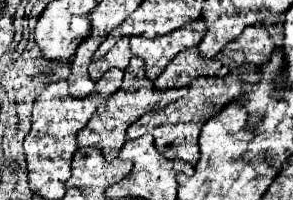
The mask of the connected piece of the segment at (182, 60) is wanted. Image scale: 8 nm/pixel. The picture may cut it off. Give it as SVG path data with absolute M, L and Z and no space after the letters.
M198 49L182 51L182 55L176 55L174 61L168 63L164 73L154 81L154 87L158 91L188 87L192 79L206 75L204 71L206 71L206 57L202 57Z

